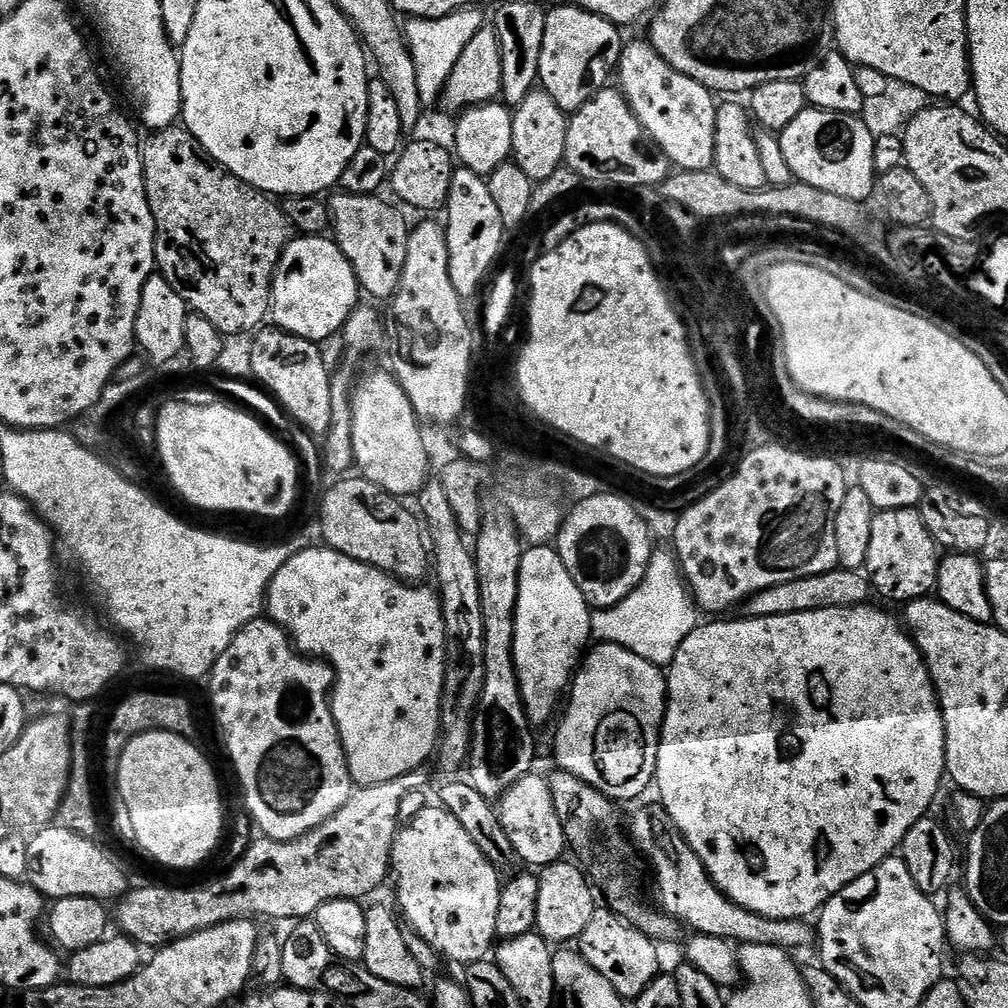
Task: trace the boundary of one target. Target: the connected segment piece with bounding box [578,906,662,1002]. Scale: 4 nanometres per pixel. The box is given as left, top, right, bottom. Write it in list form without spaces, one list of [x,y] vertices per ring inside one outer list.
[[[607,906],[597,907],[594,918],[590,918],[578,941],[580,955],[628,1002],[635,1001],[646,990],[646,986],[650,986],[650,982],[661,975],[660,952],[656,948],[659,948],[657,941],[642,934],[633,924],[627,924]]]

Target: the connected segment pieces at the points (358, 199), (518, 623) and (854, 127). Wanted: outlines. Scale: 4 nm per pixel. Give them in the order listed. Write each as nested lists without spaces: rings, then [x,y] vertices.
[[[340,190],[335,193],[336,197],[327,201],[326,207],[330,217],[330,228],[334,233],[336,245],[346,254],[350,266],[356,275],[356,281],[359,282],[361,289],[368,292],[376,300],[387,301],[400,285],[402,270],[406,266],[406,242],[410,231],[410,224],[404,221],[404,216],[399,212],[401,209],[395,203],[387,204],[386,201],[380,200],[379,195],[359,196]]]
[[[548,544],[527,547],[519,566],[512,653],[523,706],[535,727],[540,728],[553,716],[559,698],[561,701],[583,661],[591,641],[591,613],[591,605],[570,577],[555,547]]]
[[[807,107],[784,132],[779,133],[782,154],[786,154],[786,162],[790,162],[793,177],[799,183],[809,184],[818,190],[826,190],[844,200],[864,202],[872,195],[872,186],[877,177],[874,170],[874,142],[870,130],[864,125],[860,116],[847,116],[841,112],[824,112],[821,108]]]

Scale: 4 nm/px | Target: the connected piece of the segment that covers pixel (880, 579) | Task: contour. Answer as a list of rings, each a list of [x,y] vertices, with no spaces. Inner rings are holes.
[[[916,508],[877,511],[874,526],[870,530],[870,551],[866,553],[864,568],[868,583],[880,596],[888,600],[925,599],[936,587],[936,575],[940,569],[938,545],[930,530],[922,522]]]

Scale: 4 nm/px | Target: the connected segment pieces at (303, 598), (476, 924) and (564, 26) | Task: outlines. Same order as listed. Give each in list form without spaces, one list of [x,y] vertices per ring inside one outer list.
[[[319,546],[320,548],[308,548],[296,553],[274,574],[274,578],[268,587],[266,597],[267,615],[280,628],[288,633],[293,645],[301,653],[312,658],[323,658],[331,664],[336,673],[336,683],[330,697],[332,701],[332,713],[336,729],[340,732],[340,741],[344,747],[344,753],[348,759],[348,769],[353,781],[357,785],[377,784],[378,782],[390,782],[390,778],[398,778],[407,772],[413,772],[415,768],[427,765],[428,755],[435,753],[442,731],[440,726],[440,699],[444,693],[444,662],[448,655],[448,635],[444,629],[444,611],[440,605],[440,597],[435,591],[424,586],[413,586],[411,583],[395,579],[387,572],[378,570],[369,564],[358,562],[354,558],[346,558],[341,552],[333,548]]]
[[[427,806],[413,820],[405,823],[397,832],[396,840],[392,844],[391,871],[394,873],[394,880],[396,876],[396,900],[400,903],[400,908],[398,907],[399,915],[406,921],[407,927],[414,929],[422,938],[426,938],[426,942],[430,942],[432,949],[441,958],[445,961],[453,960],[454,963],[460,964],[459,966],[467,966],[474,963],[475,960],[485,959],[493,951],[494,943],[492,944],[492,940],[497,939],[495,922],[497,921],[499,896],[502,887],[501,873],[485,858],[482,850],[478,850],[478,846],[474,846],[470,834],[466,834],[466,830],[462,830],[462,825],[458,822],[458,818],[454,818],[454,814],[450,814],[445,808],[439,806]]]
[[[552,8],[545,15],[538,84],[565,114],[586,106],[609,83],[608,75],[611,72],[613,75],[624,50],[625,41],[620,40],[620,32],[606,18],[581,8]]]

